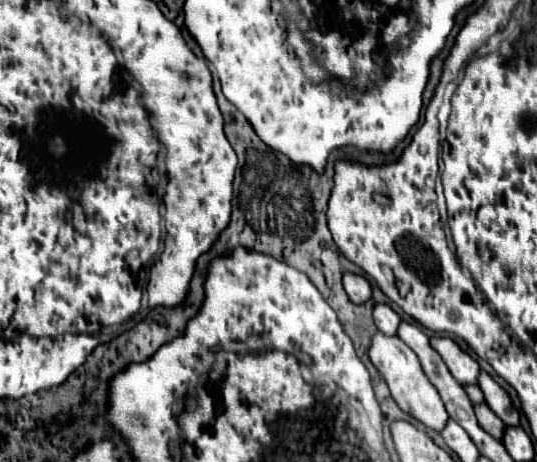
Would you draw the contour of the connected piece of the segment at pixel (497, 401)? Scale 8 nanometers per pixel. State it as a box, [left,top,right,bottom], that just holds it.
[478,370,520,426]

